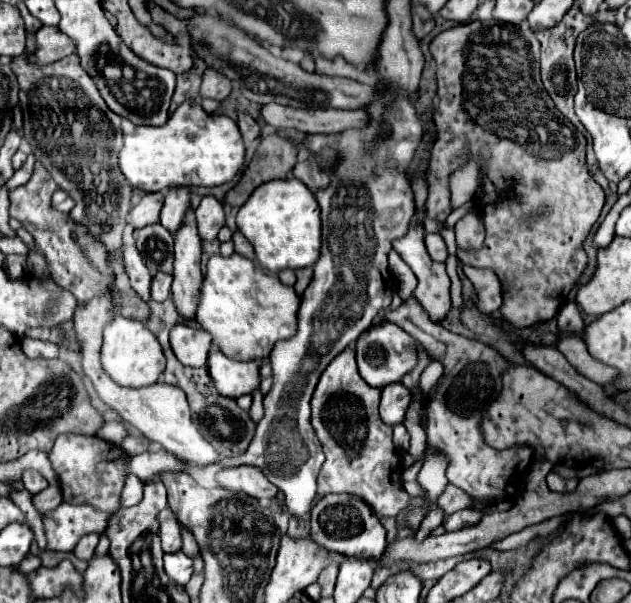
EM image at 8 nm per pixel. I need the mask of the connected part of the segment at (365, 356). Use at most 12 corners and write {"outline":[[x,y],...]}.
{"outline":[[390,321],[356,339],[358,371],[378,389],[416,365],[416,341]]}

